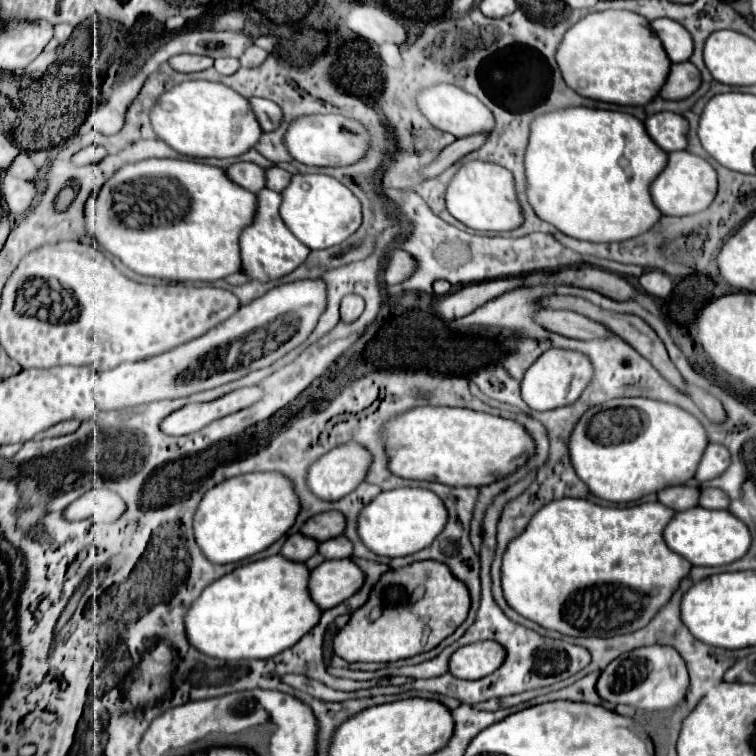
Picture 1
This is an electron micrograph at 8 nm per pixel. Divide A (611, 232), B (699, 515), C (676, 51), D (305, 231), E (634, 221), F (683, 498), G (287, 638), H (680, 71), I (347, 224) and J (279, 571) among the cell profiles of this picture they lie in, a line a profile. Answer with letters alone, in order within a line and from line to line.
A E
B
C
D I
F
G J
H

